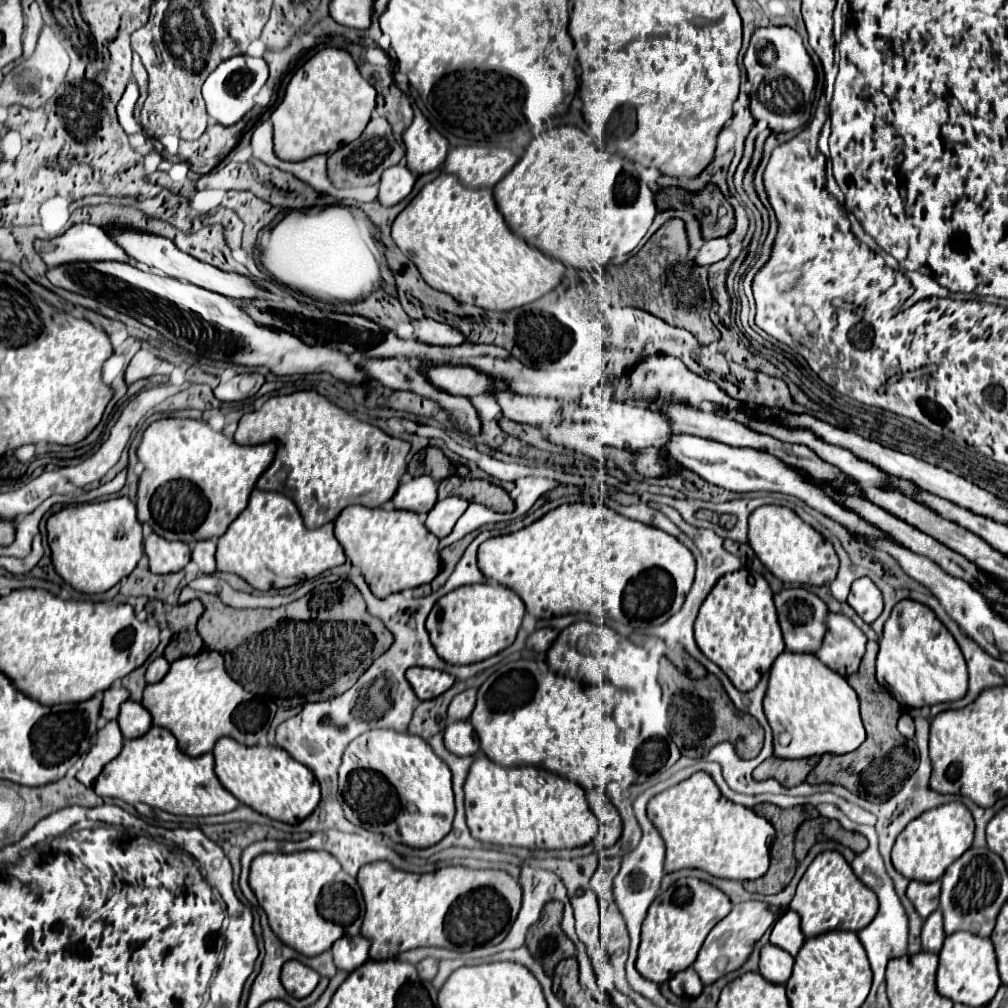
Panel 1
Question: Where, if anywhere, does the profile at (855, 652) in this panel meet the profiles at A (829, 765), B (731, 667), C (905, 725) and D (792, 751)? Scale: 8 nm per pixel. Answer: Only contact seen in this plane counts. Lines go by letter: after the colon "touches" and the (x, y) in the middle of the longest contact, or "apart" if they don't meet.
A: touches (860, 661)
B: apart
C: apart
D: touches (827, 666)

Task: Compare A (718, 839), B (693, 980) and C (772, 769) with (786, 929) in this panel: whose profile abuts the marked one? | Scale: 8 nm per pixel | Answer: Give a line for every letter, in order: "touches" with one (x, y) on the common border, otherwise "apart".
A: apart
B: apart
C: apart

